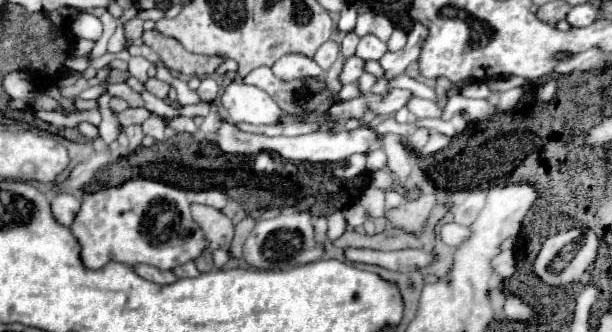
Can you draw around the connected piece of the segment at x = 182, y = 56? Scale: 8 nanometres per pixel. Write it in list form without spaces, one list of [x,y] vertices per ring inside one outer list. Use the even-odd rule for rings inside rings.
[[[146,30],[144,32],[144,44],[150,46],[154,52],[160,54],[162,62],[188,76],[206,76],[212,74],[220,64],[224,64],[222,56],[202,56],[188,52],[176,38],[164,36],[158,30]]]

